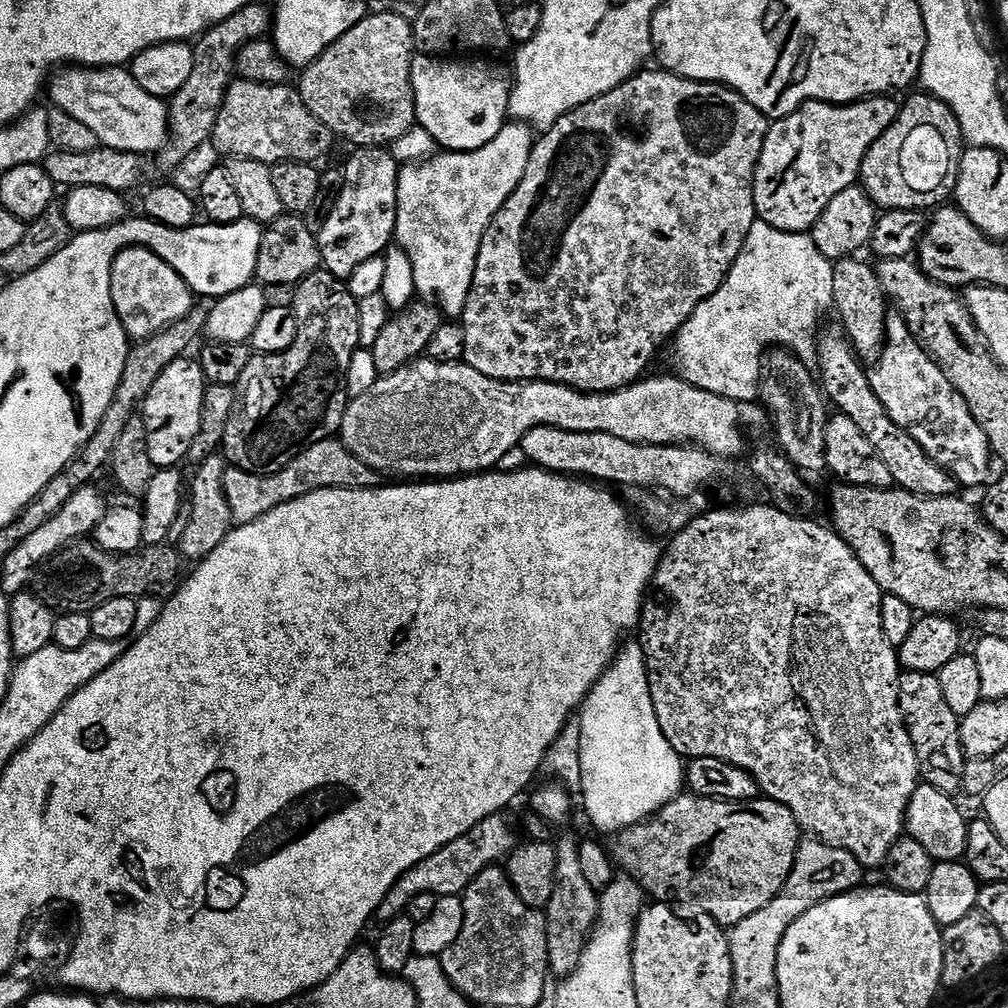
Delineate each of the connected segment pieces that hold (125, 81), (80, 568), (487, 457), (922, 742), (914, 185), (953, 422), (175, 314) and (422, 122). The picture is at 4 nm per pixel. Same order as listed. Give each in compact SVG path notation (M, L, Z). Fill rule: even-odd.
M64 66L51 77L46 92L52 95L55 107L94 130L103 147L156 154L168 143L168 104L161 97L146 94L127 67Z
M77 542L64 548L44 565L38 576L38 595L57 613L91 614L110 598L139 600L146 596L167 598L179 590L186 576L186 561L171 543L150 544L132 553L110 553L95 542Z
M427 358L415 360L413 364L408 364L402 370L398 370L389 376L380 376L366 394L355 397L349 403L344 421L338 433L339 439L343 440L345 446L349 448L366 466L370 466L375 472L396 476L392 478L459 478L469 474L479 474L497 467L496 464L503 456L508 456L513 451L519 449L522 438L530 430L538 426L554 426L558 430L574 430L582 434L614 434L614 438L626 438L626 442L635 444L691 444L694 448L701 448L710 454L721 458L728 456L740 456L744 452L744 432L760 432L764 427L769 427L770 417L759 403L743 404L730 398L722 398L718 394L710 394L710 390L698 390L690 382L686 382L679 375L656 376L653 380L641 378L627 388L617 388L614 392L579 392L577 388L571 388L565 384L552 384L549 380L525 380L517 382L514 380L495 380L486 378L486 374L478 374L478 370L471 368L469 364L463 362L459 364L439 364Z
M904 672L900 678L900 709L910 742L914 742L914 754L918 754L923 783L949 794L959 793L964 786L966 763L960 737L961 717L950 710L936 675L930 672Z
M927 94L912 96L908 101L900 104L900 113L890 122L890 126L866 150L866 158L860 167L858 177L859 187L863 188L872 201L876 203L877 209L880 210L932 210L937 206L943 205L944 200L953 195L956 191L958 182L958 170L960 169L960 159L966 147L966 141L962 130L958 126L958 118L938 98Z
M889 311L884 346L874 364L876 368L867 369L868 381L874 394L878 394L878 402L882 402L885 414L906 430L910 438L926 450L929 458L946 469L961 489L983 489L993 475L994 465L994 453L986 438L986 430L974 422L966 398L962 398L942 366L938 366L931 354L916 341L901 312Z
M135 247L124 248L115 257L114 266L112 267L112 285L110 294L114 298L114 310L124 327L124 333L128 336L129 341L139 342L158 334L164 328L170 327L174 322L186 318L194 306L194 293L188 288L186 282L174 270L170 268L158 256L148 248Z
M427 54L413 57L411 86L416 103L416 123L424 128L441 149L449 152L469 152L486 146L504 129L509 119L508 98L512 94L513 81L498 65L488 65L484 58L443 58Z

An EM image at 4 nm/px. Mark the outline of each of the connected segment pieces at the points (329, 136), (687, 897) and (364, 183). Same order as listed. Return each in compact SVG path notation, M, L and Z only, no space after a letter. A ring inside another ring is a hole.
M239 78L233 79L232 85L226 90L226 98L222 102L222 110L218 110L218 122L212 131L211 147L216 147L218 151L224 155L224 158L250 158L254 162L262 162L263 164L281 164L287 160L306 160L309 162L319 161L319 156L324 156L332 148L334 137L329 128L324 124L317 124L314 114L310 114L310 110L302 102L299 91L295 87L288 84L259 84L258 82L250 82Z
M681 794L641 824L615 833L613 840L610 851L617 865L623 871L625 868L653 901L697 908L699 915L709 916L721 928L731 930L742 918L762 910L786 886L802 843L802 829L787 806L767 798L737 802Z
M387 147L356 148L344 168L344 185L332 213L318 228L323 267L347 281L362 262L381 255L393 243L398 210L398 178L401 165Z

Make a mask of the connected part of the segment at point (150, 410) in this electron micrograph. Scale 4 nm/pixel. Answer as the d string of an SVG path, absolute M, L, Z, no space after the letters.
M181 358L170 362L158 382L150 386L150 394L142 405L142 415L146 422L146 443L150 445L150 462L157 470L183 465L190 454L190 446L202 426L202 398L206 381L199 359Z

